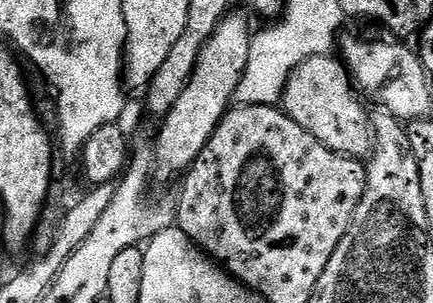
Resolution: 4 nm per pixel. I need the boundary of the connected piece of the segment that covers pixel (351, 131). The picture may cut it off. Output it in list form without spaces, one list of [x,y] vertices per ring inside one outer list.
[[[313,56],[290,73],[286,89],[282,91],[280,107],[292,122],[304,126],[328,150],[339,152],[342,156],[362,158],[371,151],[372,129],[371,113],[362,109],[363,101],[352,83],[341,59],[329,56]]]

